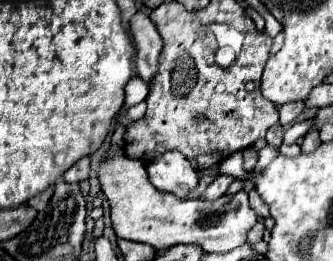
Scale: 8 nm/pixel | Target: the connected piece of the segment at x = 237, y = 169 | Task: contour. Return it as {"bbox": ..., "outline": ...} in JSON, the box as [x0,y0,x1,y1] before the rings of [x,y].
{"bbox":[219,157,241,179],"outline":[[[227,157],[221,165],[219,165],[219,171],[223,175],[231,175],[235,179],[241,179],[241,157]]]}

